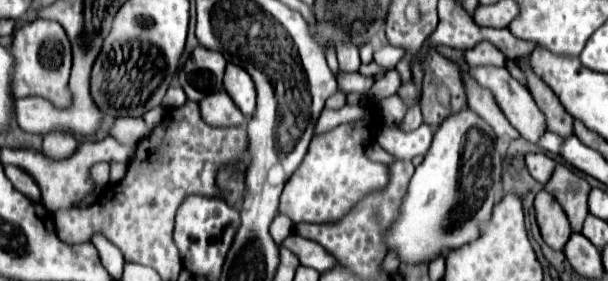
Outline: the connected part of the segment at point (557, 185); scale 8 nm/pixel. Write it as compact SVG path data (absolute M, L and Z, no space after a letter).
M558 164L544 190L548 190L560 202L572 224L572 230L582 232L584 218L588 216L588 194L592 190L590 184L564 164Z

